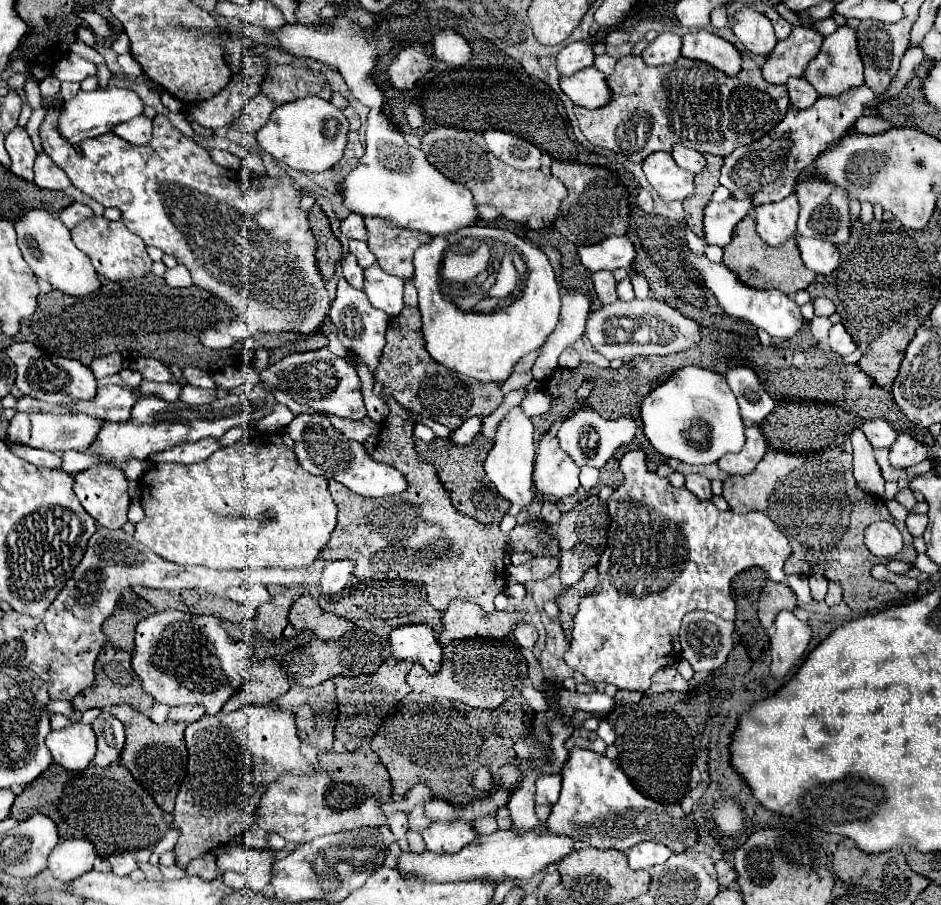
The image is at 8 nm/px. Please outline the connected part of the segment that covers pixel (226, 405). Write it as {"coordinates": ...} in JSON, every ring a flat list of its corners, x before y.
{"coordinates":[[260,381,252,387,252,391,244,395,226,395,224,399,214,399,208,405,194,407,194,405,184,405,182,401,162,401,158,397,140,397,138,403,132,409,132,419,124,423,110,423,106,421,104,427,100,429,100,435,96,443,92,445,90,453,78,453,78,451,66,451,62,455,64,465,62,469,70,475,76,475,78,471,84,471,92,465,100,463,110,463,118,469,124,467,128,457,138,457,138,459,148,459,150,453,168,449,180,441,200,441,204,437,222,437,228,429,238,427,238,425,250,425,268,413,272,413,276,405,276,399,270,391,270,387]]}

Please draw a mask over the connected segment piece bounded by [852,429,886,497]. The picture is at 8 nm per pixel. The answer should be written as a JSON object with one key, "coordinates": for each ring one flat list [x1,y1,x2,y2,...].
{"coordinates":[[860,429,852,433,852,447,854,447,854,477,858,487,870,495,882,497,886,481,874,459,874,449]]}

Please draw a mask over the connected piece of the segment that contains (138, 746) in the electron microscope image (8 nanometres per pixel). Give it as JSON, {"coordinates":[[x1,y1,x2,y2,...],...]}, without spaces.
{"coordinates":[[114,705,110,713,116,715,126,729,126,745,124,745,120,763,134,775,134,779,140,785,144,785,144,789,148,789,148,793,166,813,172,813,174,799,186,775,186,745,184,745,186,723,164,721,162,725,158,725,150,721,144,713,132,709,130,705]]}

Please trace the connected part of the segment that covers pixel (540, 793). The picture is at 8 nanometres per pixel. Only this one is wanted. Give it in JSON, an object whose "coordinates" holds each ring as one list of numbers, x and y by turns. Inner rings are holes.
{"coordinates":[[544,775,536,781,536,805,554,805,560,795,560,775]]}

